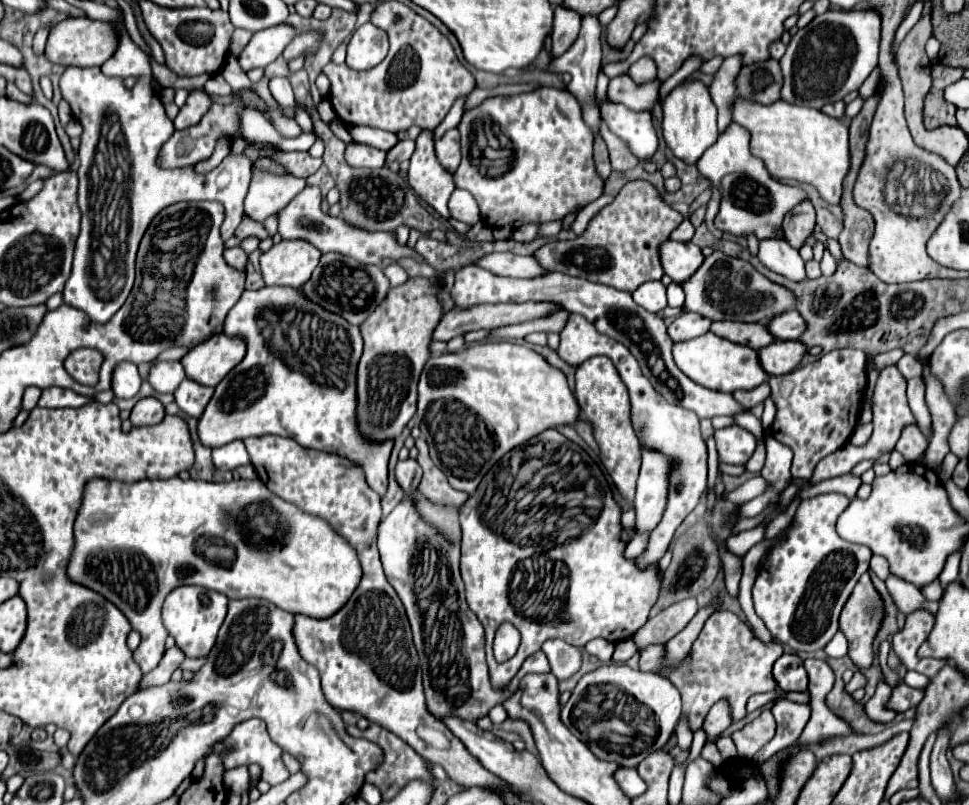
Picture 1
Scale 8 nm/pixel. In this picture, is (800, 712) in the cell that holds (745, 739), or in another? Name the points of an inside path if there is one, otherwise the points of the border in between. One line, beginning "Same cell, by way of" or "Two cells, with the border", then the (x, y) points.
Two cells, with the border (752, 760), (752, 758), (767, 743), (769, 743), (769, 741), (771, 741), (773, 737), (775, 737), (776, 721), (773, 712), (770, 708)

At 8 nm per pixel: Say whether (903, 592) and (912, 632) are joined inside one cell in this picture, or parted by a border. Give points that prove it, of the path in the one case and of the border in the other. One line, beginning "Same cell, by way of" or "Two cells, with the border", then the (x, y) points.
Two cells, with the border (907, 616), (909, 616), (911, 613), (921, 610), (922, 612), (926, 612), (926, 614), (931, 614), (934, 618)

